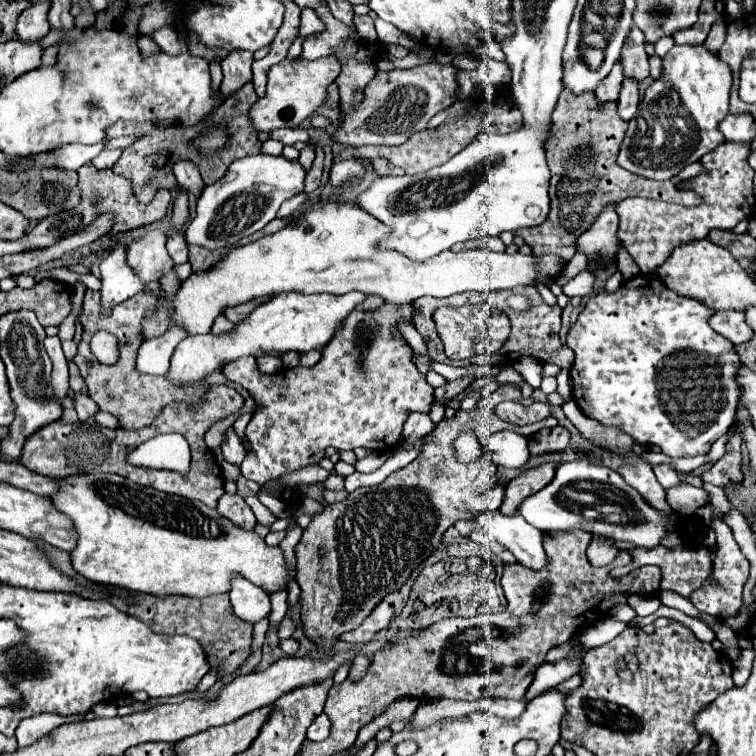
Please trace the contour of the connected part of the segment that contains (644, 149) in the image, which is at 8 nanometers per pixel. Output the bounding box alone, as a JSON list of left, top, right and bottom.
[619,45,731,181]

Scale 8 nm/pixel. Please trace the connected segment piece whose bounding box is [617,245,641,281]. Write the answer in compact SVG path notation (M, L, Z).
M622 245L618 250L617 268L625 281L627 281L627 279L632 279L641 273L637 264Z

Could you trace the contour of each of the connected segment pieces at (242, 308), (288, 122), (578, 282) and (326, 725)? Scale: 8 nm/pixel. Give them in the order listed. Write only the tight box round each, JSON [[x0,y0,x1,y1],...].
[[225,297,269,323],[249,57,339,131],[563,271,595,297],[307,713,331,741]]

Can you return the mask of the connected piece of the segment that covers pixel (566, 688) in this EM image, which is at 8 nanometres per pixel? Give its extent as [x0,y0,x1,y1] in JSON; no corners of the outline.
[551,675,581,693]

